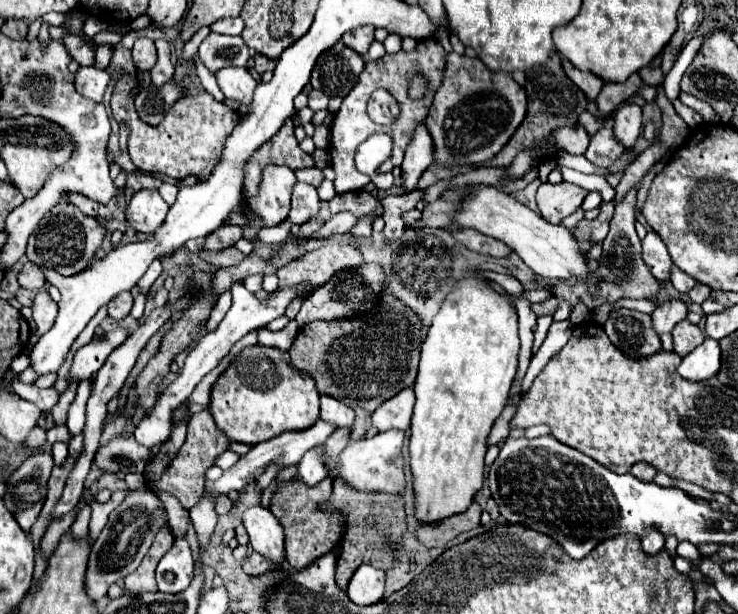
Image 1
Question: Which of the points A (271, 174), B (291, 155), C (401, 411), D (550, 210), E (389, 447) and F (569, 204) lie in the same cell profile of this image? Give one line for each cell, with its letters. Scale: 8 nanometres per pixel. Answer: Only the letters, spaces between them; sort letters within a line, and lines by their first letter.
A
B
C
D F
E

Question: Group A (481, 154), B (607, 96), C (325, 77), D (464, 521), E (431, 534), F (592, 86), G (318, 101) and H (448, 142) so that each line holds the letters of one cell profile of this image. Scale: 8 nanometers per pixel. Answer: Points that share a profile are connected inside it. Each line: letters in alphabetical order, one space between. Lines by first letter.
A H
B
C
D E
F
G

